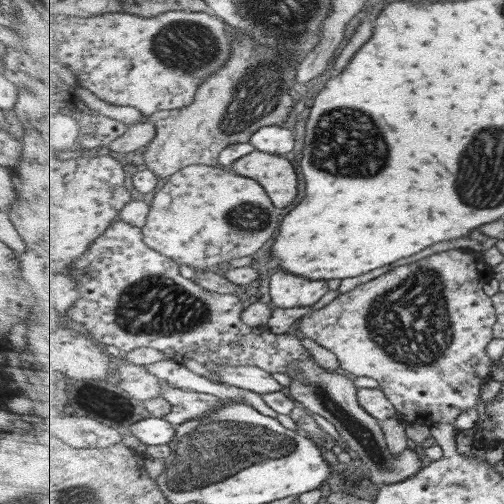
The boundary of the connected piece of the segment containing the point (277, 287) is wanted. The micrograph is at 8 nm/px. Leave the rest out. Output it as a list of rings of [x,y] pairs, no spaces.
[[[281,267],[271,276],[269,290],[274,309],[312,308],[330,292],[327,280],[309,280]]]

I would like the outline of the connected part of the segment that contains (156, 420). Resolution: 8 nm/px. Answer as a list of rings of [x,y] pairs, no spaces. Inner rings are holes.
[[[151,416],[131,424],[129,432],[133,434],[141,443],[146,445],[167,445],[167,442],[173,442],[177,436],[177,426],[171,424],[168,420],[161,417]]]

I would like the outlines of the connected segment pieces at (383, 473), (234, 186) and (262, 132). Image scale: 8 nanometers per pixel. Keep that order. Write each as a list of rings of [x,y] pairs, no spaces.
[[[305,360],[303,364],[293,364],[286,374],[292,378],[286,392],[298,404],[323,416],[334,425],[342,440],[358,455],[358,464],[369,472],[373,483],[387,485],[410,479],[426,465],[426,459],[417,449],[407,449],[401,454],[390,451],[381,422],[357,402],[358,388],[353,384],[352,376],[344,372],[337,374],[337,372],[325,370],[313,360],[309,362]]]
[[[205,164],[187,165],[170,175],[168,181],[154,194],[148,221],[142,228],[143,240],[157,252],[163,253],[178,264],[185,263],[195,272],[217,271],[233,258],[257,254],[277,232],[281,210],[273,206],[265,188],[251,177],[229,174],[231,170]]]
[[[264,126],[249,138],[248,143],[272,155],[287,154],[295,148],[295,136],[285,126]]]

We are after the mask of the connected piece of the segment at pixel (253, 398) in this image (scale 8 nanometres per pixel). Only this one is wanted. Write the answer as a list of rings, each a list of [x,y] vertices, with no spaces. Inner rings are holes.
[[[163,360],[151,365],[145,366],[151,374],[157,375],[163,381],[175,388],[183,388],[203,394],[212,394],[219,398],[232,398],[232,400],[244,400],[247,404],[254,406],[259,412],[267,416],[277,418],[277,411],[273,410],[263,398],[262,394],[245,390],[238,386],[231,386],[225,383],[218,383],[206,376],[201,376],[189,370],[187,366],[175,362],[175,360]]]

